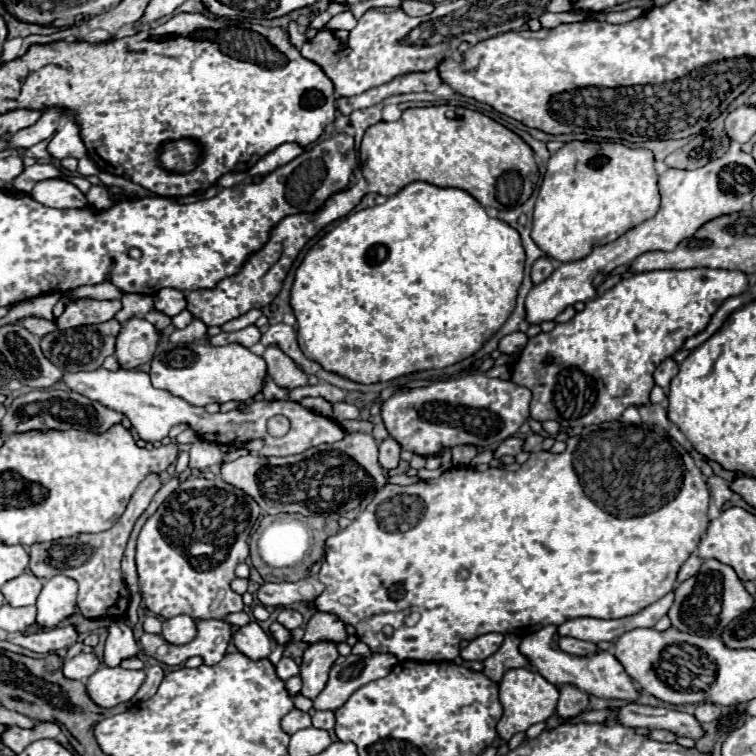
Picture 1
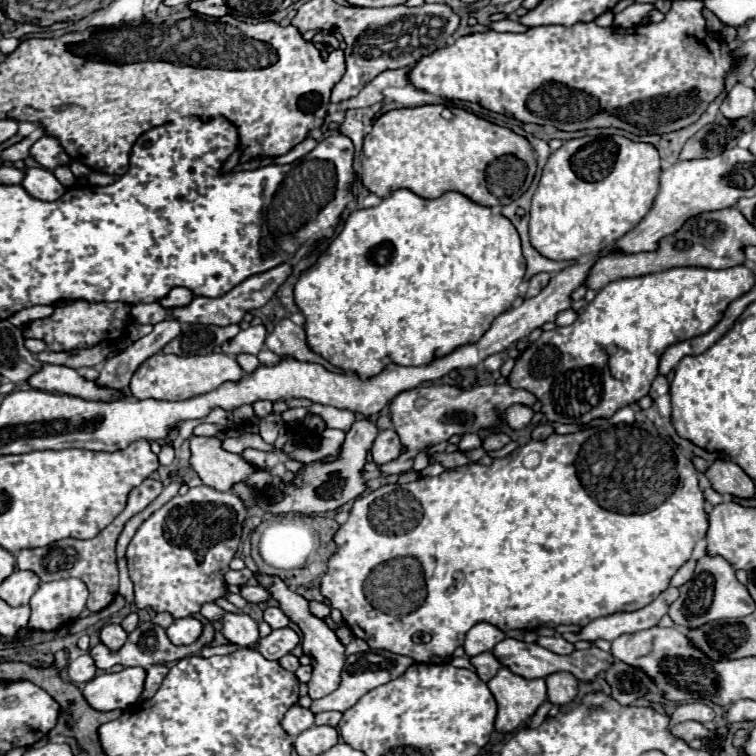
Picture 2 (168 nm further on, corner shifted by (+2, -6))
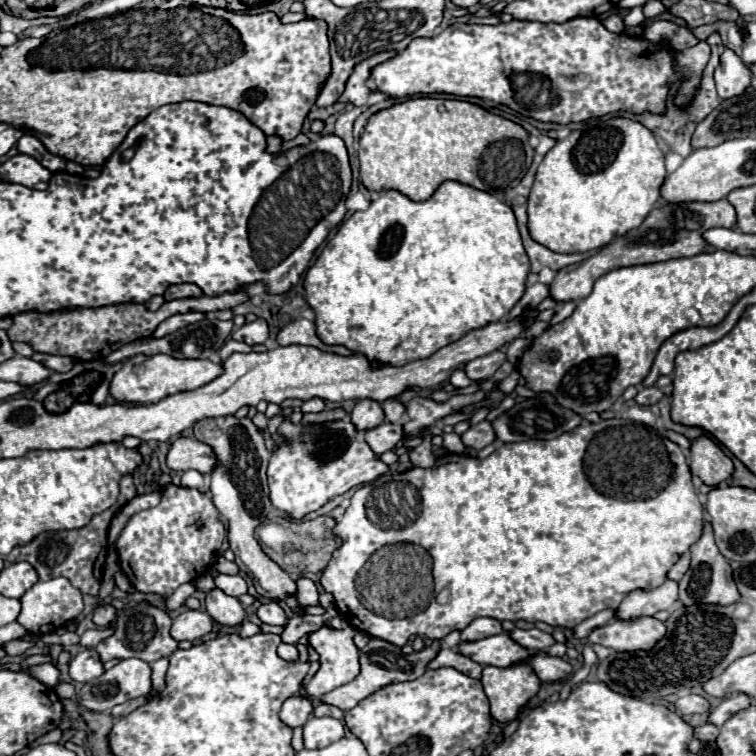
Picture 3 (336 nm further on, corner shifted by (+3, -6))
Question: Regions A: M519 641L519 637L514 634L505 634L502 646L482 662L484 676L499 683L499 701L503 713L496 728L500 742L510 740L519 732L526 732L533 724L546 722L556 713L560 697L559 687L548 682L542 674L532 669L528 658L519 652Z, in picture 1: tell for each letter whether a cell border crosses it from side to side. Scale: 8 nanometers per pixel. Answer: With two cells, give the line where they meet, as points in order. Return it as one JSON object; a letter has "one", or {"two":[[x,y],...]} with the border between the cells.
{"A":{"two":[[530,667],[512,668],[499,682]]}}

